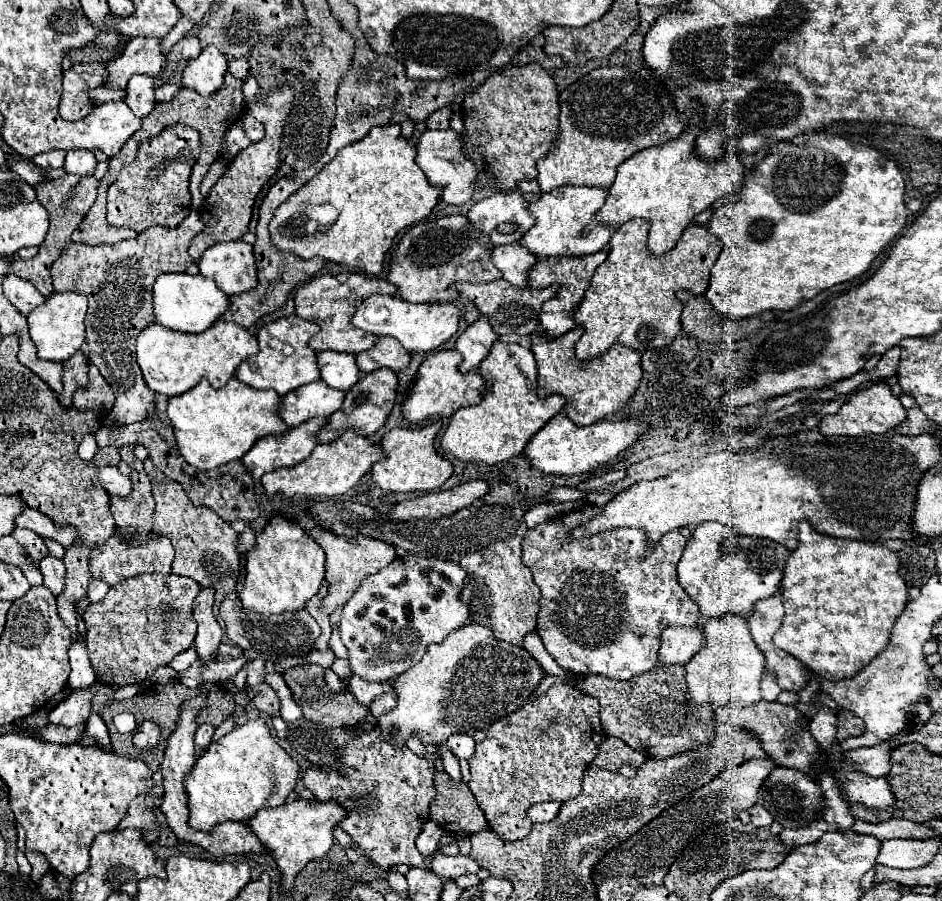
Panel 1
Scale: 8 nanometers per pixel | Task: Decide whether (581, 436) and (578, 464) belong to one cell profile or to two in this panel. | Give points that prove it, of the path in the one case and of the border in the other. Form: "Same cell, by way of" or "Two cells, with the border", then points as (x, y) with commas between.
Same cell, by way of (577, 450)

